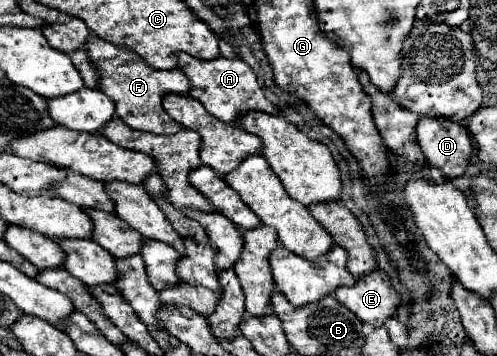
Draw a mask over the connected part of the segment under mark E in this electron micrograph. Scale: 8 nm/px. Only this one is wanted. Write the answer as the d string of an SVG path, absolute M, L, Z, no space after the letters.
M381 270L361 276L351 288L337 288L335 298L347 306L359 320L379 328L395 316L401 296L393 288L389 276Z

